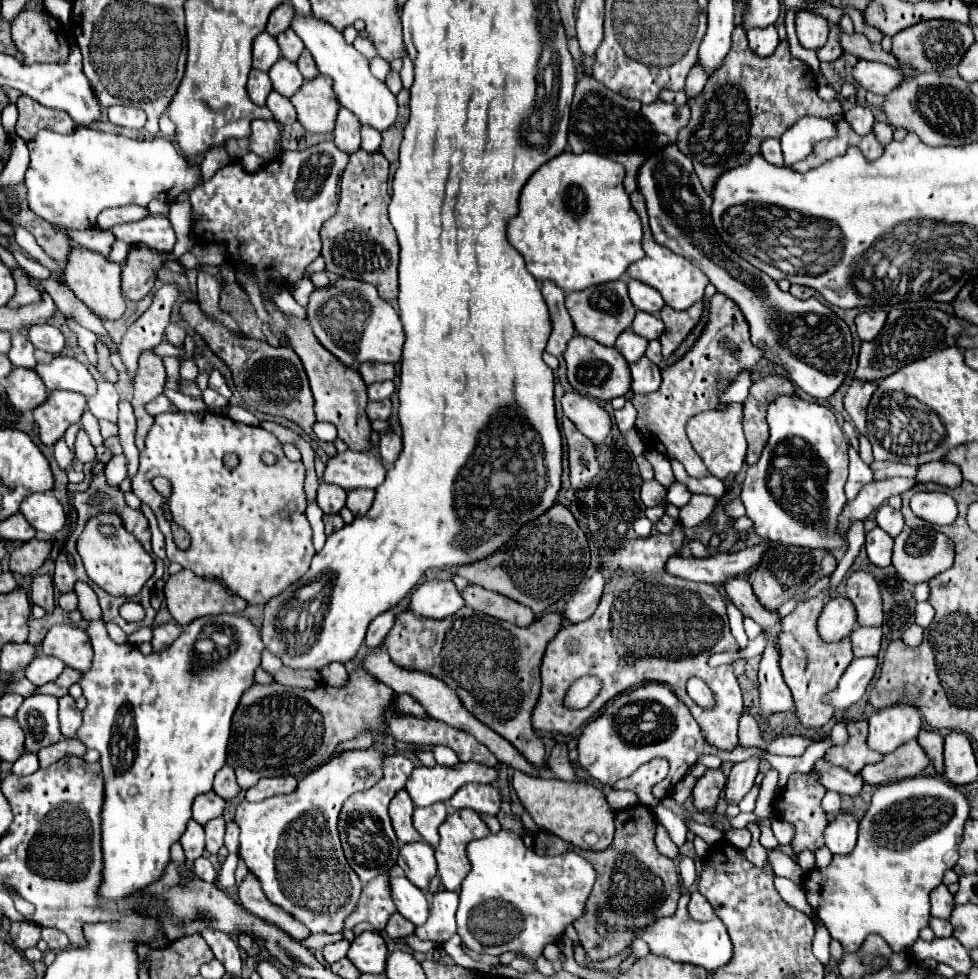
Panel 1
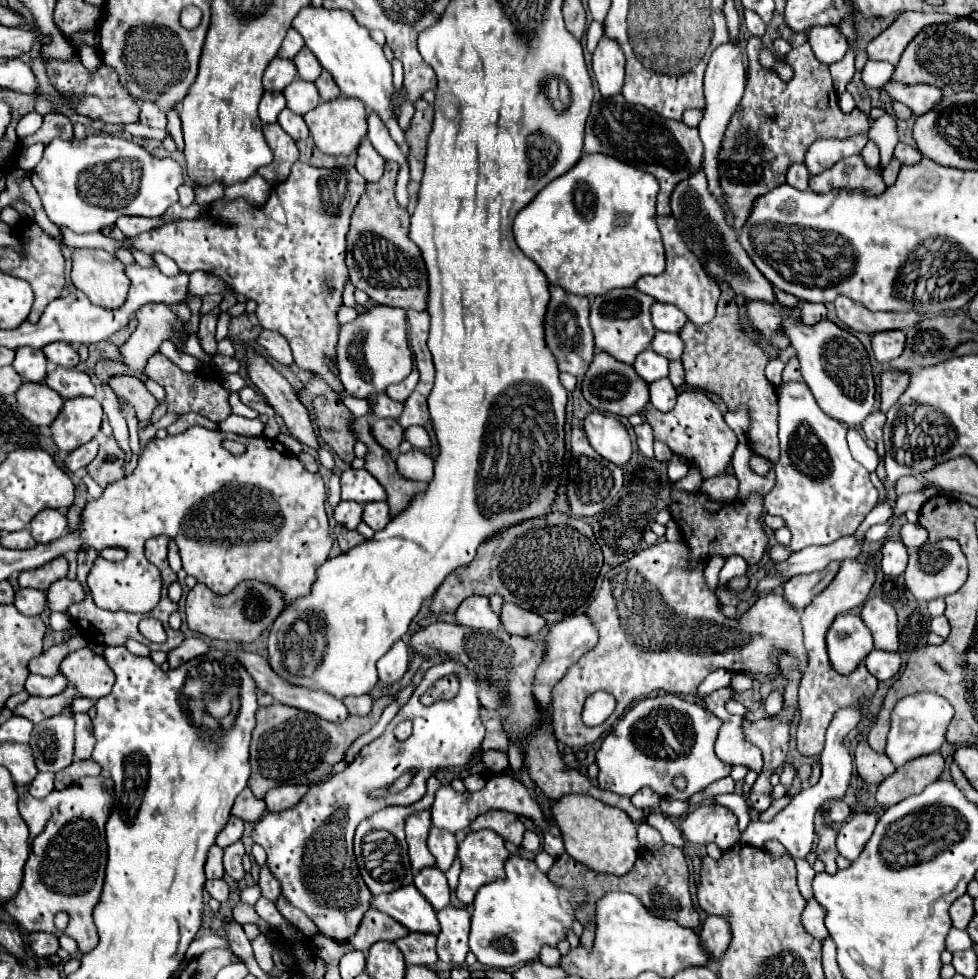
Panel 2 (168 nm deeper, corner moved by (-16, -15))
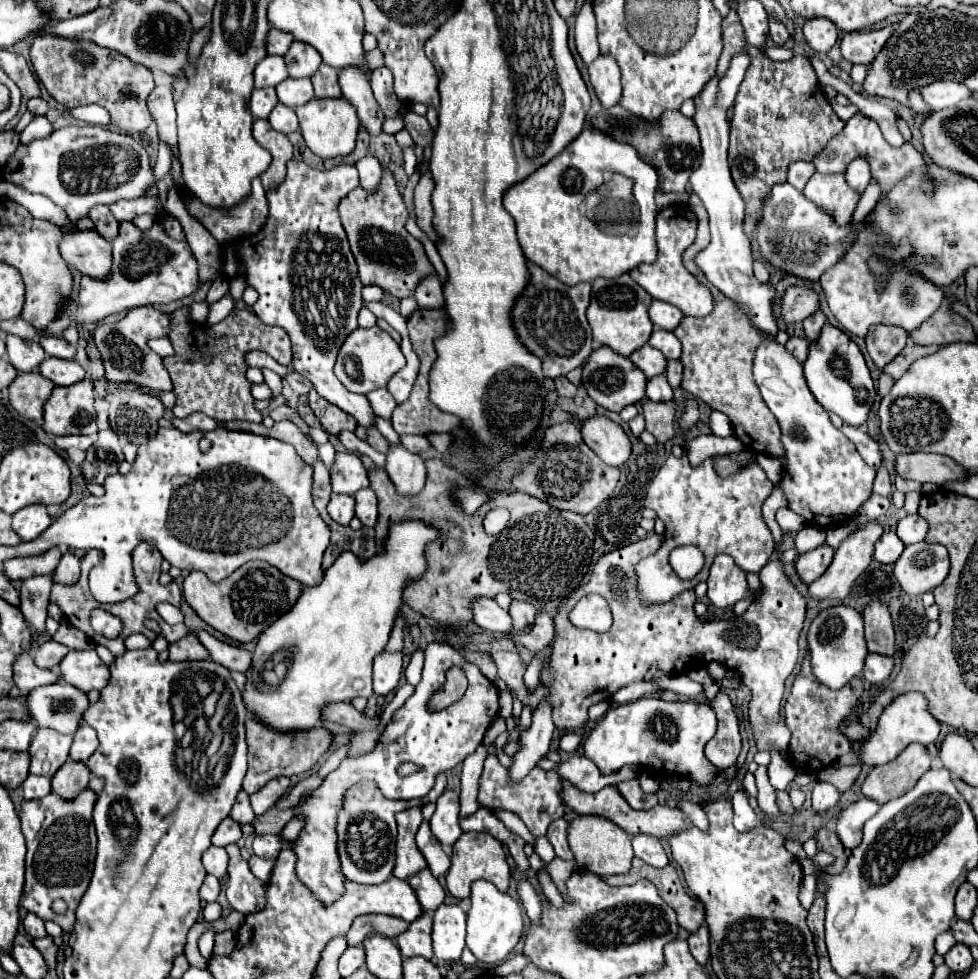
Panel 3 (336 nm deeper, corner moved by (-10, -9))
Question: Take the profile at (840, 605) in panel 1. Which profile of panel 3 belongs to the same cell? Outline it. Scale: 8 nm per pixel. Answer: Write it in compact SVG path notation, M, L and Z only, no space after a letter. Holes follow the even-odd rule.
M832 606L822 610L810 624L808 630L808 648L810 648L810 662L814 676L830 686L832 690L842 688L850 678L860 676L864 658L868 656L866 640L864 640L864 624L860 612L850 606Z

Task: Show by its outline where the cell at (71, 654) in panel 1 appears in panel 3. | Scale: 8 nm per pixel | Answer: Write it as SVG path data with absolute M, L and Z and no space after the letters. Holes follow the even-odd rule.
M70 650L60 662L62 678L82 692L102 690L108 684L110 670L94 650Z

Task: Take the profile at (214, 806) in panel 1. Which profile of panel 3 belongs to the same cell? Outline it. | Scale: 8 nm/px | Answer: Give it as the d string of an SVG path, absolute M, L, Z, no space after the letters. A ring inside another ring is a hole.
M228 816L228 818L224 818L224 820L220 822L220 826L216 828L216 832L214 832L214 836L212 836L212 844L214 844L214 846L228 846L228 844L232 844L232 842L238 842L240 836L242 836L240 824L234 822L234 820Z

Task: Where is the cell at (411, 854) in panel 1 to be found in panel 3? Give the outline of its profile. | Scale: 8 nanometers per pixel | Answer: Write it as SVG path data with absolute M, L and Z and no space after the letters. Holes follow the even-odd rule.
M428 868L410 876L408 884L414 888L414 892L418 896L418 902L424 908L424 912L436 910L444 902L444 896L446 896L444 888L440 886L438 878L434 878L434 874L430 874Z

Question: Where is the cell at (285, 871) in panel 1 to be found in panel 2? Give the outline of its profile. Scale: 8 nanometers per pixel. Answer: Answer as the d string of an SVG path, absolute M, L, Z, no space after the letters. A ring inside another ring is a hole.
M454 660L434 664L414 690L408 704L402 706L388 724L386 732L364 746L344 772L330 776L320 784L312 784L296 806L276 814L264 814L254 824L252 840L264 846L272 874L282 882L282 894L288 896L288 900L302 912L306 912L306 916L316 922L324 936L332 940L350 940L360 926L364 912L368 910L368 900L372 900L372 892L368 892L368 886L364 884L354 860L352 838L356 826L384 806L410 806L424 798L426 780L440 768L462 768L470 764L480 750L484 734L486 728L480 718L478 676ZM448 674L460 676L458 696L430 708L422 706L420 696L430 690L436 680ZM404 720L410 720L414 730L410 738L400 742L394 736L394 728ZM408 768L418 768L418 774L406 790L386 796L372 796L374 790L392 786L394 780Z

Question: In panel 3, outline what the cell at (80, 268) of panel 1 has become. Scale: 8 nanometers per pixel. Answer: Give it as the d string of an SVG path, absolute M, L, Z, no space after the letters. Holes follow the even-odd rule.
M96 230L64 234L60 254L66 264L78 270L82 276L106 278L106 274L110 274L112 246Z

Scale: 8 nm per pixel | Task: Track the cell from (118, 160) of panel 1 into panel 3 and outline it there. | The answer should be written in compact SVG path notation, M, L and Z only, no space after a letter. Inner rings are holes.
M66 126L54 130L48 138L34 140L30 146L18 146L16 154L4 166L2 176L30 192L48 196L56 206L64 208L72 222L88 216L98 204L110 206L118 200L142 198L156 186L156 176L142 144L130 134L104 130L100 126ZM66 160L70 162L66 164ZM64 166L70 166L70 174L66 176ZM62 178L72 178L72 192L64 186Z

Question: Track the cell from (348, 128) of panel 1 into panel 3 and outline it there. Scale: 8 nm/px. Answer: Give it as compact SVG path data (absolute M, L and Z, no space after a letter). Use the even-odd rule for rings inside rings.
M364 156L356 162L356 168L360 172L360 186L364 190L374 190L380 182L380 176L382 176L382 166L380 166L378 158Z

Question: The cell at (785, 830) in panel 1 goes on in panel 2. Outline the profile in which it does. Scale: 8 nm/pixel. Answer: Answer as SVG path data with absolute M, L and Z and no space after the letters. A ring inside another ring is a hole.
M866 698L864 702L860 702L858 708L844 708L840 712L836 712L828 732L826 732L826 746L822 750L822 756L820 756L820 764L822 764L822 778L818 780L816 786L810 786L806 790L802 790L800 794L796 794L792 798L792 802L782 810L778 812L770 822L762 822L762 820L752 820L748 824L748 828L742 832L742 838L740 842L744 844L750 844L750 846L756 846L756 848L762 848L768 840L776 840L780 842L786 852L792 856L792 858L806 858L814 846L814 830L812 830L812 820L816 816L816 810L826 806L828 802L832 800L838 800L838 798L844 798L846 790L848 790L848 782L850 782L850 774L852 774L852 758L850 758L850 752L842 746L842 738L858 726L860 718L862 718L862 712L868 708L870 704L870 698Z

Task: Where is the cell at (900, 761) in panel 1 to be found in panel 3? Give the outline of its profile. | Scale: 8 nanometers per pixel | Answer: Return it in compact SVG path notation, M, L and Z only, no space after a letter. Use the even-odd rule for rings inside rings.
M934 744L908 745L898 758L894 758L894 762L872 768L872 772L866 776L862 784L864 796L876 800L878 804L884 804L906 794L910 788L914 788L920 776L930 770L930 764L936 756L938 748Z

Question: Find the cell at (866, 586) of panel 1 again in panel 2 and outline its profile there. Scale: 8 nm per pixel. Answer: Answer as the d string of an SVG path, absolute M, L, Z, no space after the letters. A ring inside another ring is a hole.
M868 598L862 608L862 620L874 636L874 646L878 650L896 652L898 650L898 630L896 630L896 610L880 600Z

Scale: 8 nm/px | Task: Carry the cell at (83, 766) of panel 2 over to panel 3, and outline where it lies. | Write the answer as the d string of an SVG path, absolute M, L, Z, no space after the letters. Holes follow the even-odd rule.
M68 760L66 766L60 766L60 770L52 778L52 790L62 798L74 798L78 790L84 790L90 780L90 768L84 762Z

